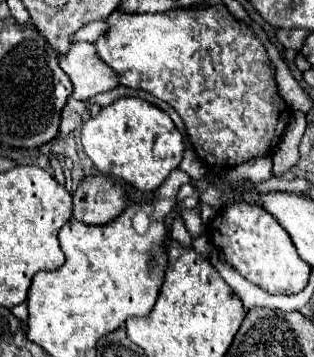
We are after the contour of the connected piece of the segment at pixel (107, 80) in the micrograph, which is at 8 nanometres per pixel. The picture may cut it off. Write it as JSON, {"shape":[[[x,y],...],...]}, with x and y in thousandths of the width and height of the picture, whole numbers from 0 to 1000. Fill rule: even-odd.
{"shape":[[[239,118],[213,151],[182,157],[194,196],[226,218],[232,235],[232,275],[239,280],[283,280],[322,258],[360,252],[379,241],[360,196],[315,174],[296,123],[283,118]]]}

